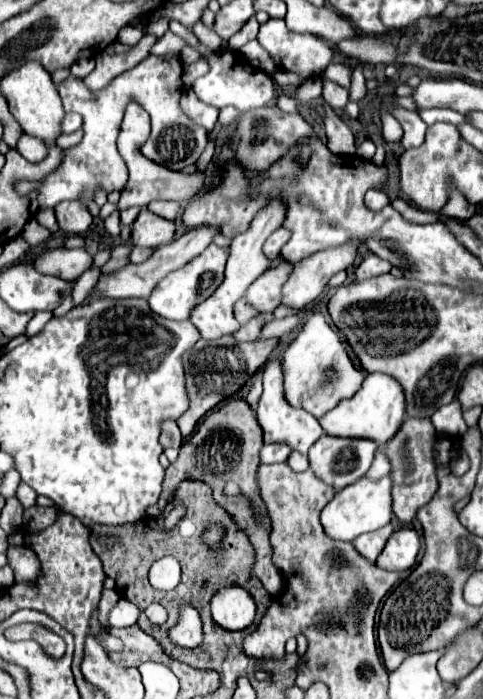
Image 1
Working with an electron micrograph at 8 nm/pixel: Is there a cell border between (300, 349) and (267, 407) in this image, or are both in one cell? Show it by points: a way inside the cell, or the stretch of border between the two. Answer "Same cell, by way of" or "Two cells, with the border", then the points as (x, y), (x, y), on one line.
Two cells, with the border (295, 333), (295, 338), (293, 338), (292, 344), (288, 347), (287, 354), (284, 355), (283, 372), (285, 396), (287, 396), (288, 403), (299, 407)

